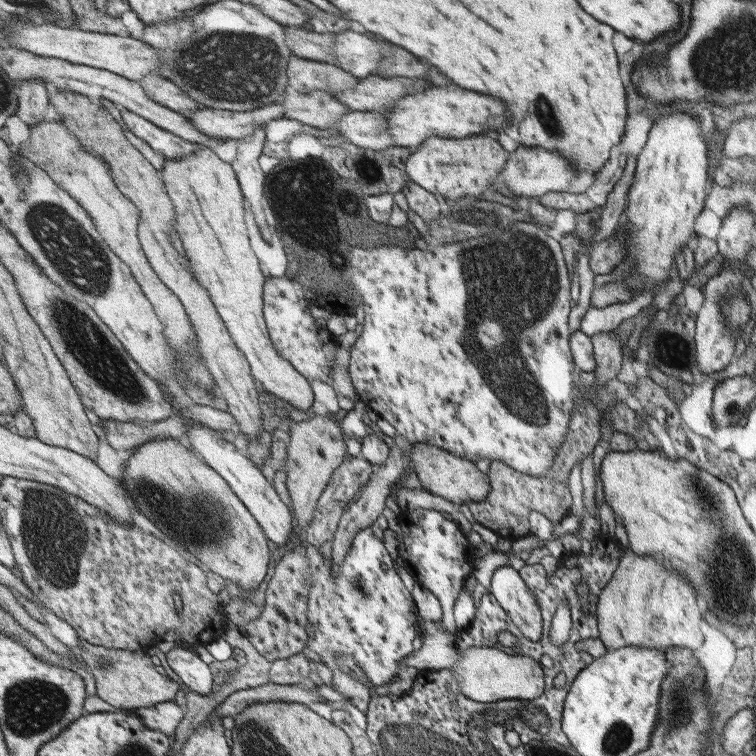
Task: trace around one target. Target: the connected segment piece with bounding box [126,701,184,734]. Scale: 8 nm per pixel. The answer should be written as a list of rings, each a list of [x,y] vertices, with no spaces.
[[[173,701],[160,702],[152,707],[139,707],[126,711],[141,717],[147,728],[160,730],[165,734],[174,734],[184,715],[183,708]]]

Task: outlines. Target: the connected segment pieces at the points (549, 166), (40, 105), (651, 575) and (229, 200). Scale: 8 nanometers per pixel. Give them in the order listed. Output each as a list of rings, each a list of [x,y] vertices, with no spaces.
[[[519,145],[514,152],[507,155],[506,166],[500,172],[498,180],[516,196],[539,197],[546,192],[567,190],[575,176],[577,176],[576,170],[557,152],[547,152],[539,147],[525,148]]]
[[[33,79],[33,81],[20,82],[19,102],[17,116],[29,127],[45,120],[50,105],[49,90],[45,86],[45,81]]]
[[[627,548],[620,557],[618,568],[602,588],[596,599],[595,616],[597,617],[598,640],[606,650],[615,650],[622,646],[640,646],[641,648],[683,647],[692,651],[703,642],[701,630],[702,615],[697,610],[695,592],[678,572],[669,569],[667,563],[659,563],[645,555],[635,555]]]
[[[205,145],[181,159],[166,159],[162,169],[167,192],[173,201],[175,230],[185,250],[194,279],[205,288],[222,317],[234,343],[250,365],[250,372],[267,392],[286,400],[299,410],[307,410],[314,394],[306,377],[279,355],[261,316],[261,292],[265,292],[259,262],[249,248],[243,222],[241,192],[230,164],[221,162]]]

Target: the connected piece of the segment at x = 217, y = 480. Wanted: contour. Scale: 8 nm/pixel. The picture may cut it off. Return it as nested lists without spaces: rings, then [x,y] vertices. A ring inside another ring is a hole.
[[[158,437],[141,449],[136,448],[125,464],[124,486],[130,496],[133,506],[151,522],[155,522],[163,534],[185,552],[189,552],[195,560],[203,562],[217,577],[227,578],[243,589],[256,589],[257,585],[267,574],[269,550],[267,550],[266,536],[261,534],[261,526],[251,516],[246,506],[235,497],[230,485],[207,465],[182,439]]]

